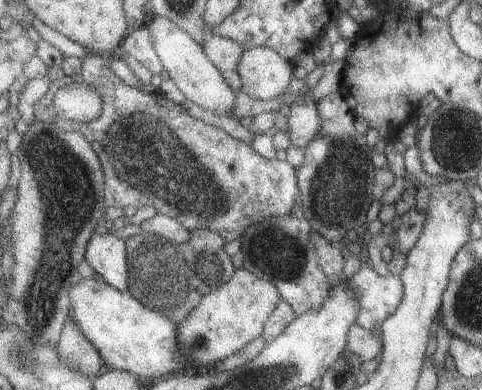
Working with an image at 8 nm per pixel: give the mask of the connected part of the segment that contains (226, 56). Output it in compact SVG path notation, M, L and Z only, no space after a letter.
M213 35L203 45L209 59L219 68L233 91L238 94L243 88L243 82L238 72L238 63L245 48L228 37Z

